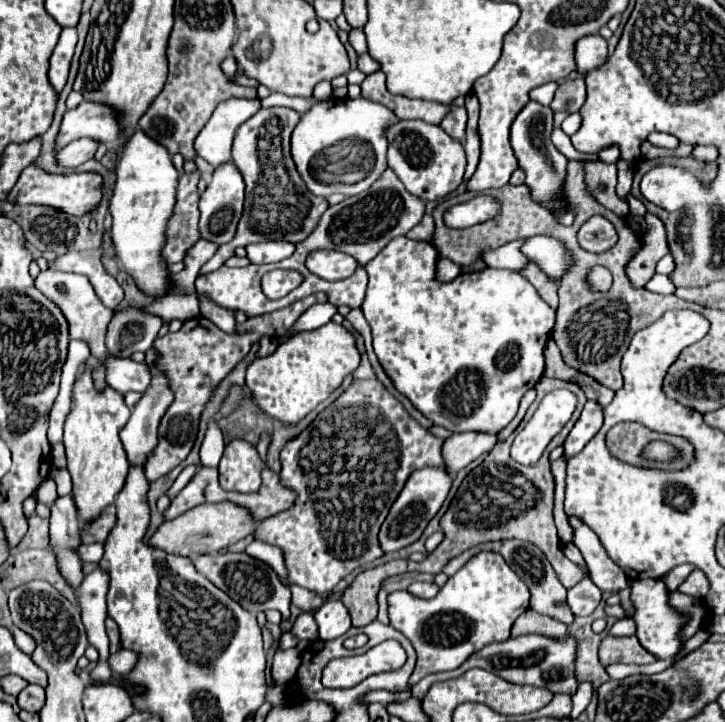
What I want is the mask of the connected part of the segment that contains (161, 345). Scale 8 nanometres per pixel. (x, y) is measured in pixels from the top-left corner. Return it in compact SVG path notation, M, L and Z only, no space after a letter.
M314 293L306 299L300 299L292 305L288 305L286 309L248 319L238 329L238 333L242 333L242 335L228 335L228 333L220 331L206 317L194 317L194 319L188 319L180 331L168 333L154 341L154 349L158 351L158 359L154 361L154 365L162 373L166 373L166 377L170 381L170 389L174 393L174 401L160 421L158 445L150 453L146 467L144 467L148 481L154 481L154 479L166 475L168 471L172 471L178 463L182 463L186 459L186 455L190 453L194 439L196 439L198 419L204 409L204 403L208 401L208 397L210 397L212 389L218 385L218 381L224 379L232 371L232 367L250 351L252 343L256 343L262 335L268 335L268 337L286 335L308 307L312 307L316 303L324 303L324 301L326 301L324 293Z

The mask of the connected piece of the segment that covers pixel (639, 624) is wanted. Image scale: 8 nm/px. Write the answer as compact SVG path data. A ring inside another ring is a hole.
M636 579L632 581L630 587L630 599L634 605L634 623L636 623L636 637L640 641L640 645L650 651L652 655L656 655L658 659L666 659L678 653L678 649L682 647L680 639L678 639L678 629L686 623L684 615L678 615L676 611L670 609L668 605L668 589L660 579Z

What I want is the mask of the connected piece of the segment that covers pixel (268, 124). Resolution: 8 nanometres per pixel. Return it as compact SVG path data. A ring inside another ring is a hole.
M270 107L260 109L248 121L244 121L234 135L232 159L240 169L246 183L246 201L244 213L238 223L236 237L220 245L216 255L200 269L200 275L216 271L228 257L234 255L236 247L246 247L256 241L290 241L298 243L302 239L282 239L282 237L308 237L312 229L318 225L322 213L328 209L328 201L324 197L312 195L304 181L298 177L294 169L294 161L290 157L290 135L300 119L300 113L288 107Z

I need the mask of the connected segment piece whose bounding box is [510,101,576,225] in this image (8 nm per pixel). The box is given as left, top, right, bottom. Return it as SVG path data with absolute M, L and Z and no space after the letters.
M530 101L524 105L524 109L518 113L518 117L512 121L510 145L518 159L518 167L526 173L524 183L530 189L530 195L534 197L532 201L538 203L540 207L552 209L552 213L560 225L572 225L574 217L576 217L574 207L564 199L568 159L552 145L550 133L552 133L552 111L544 105Z

